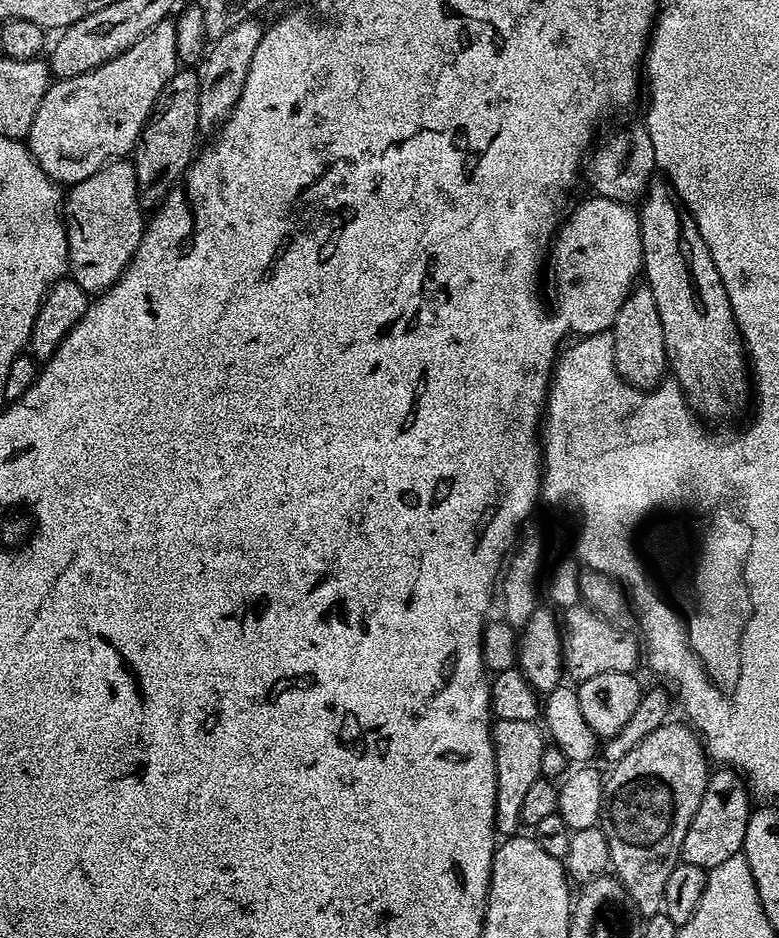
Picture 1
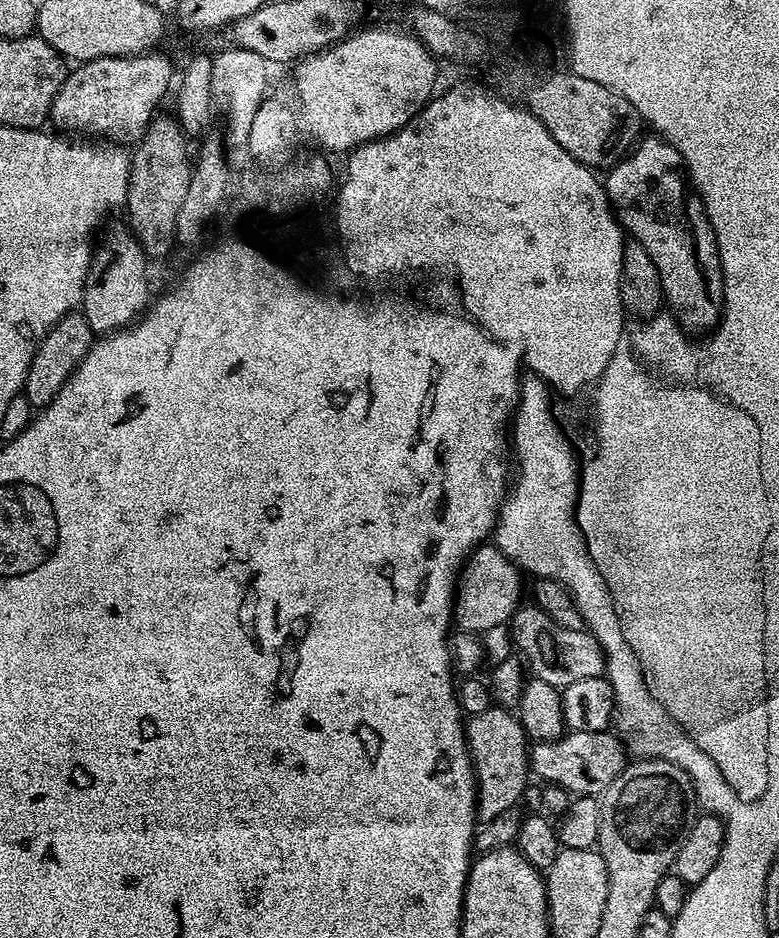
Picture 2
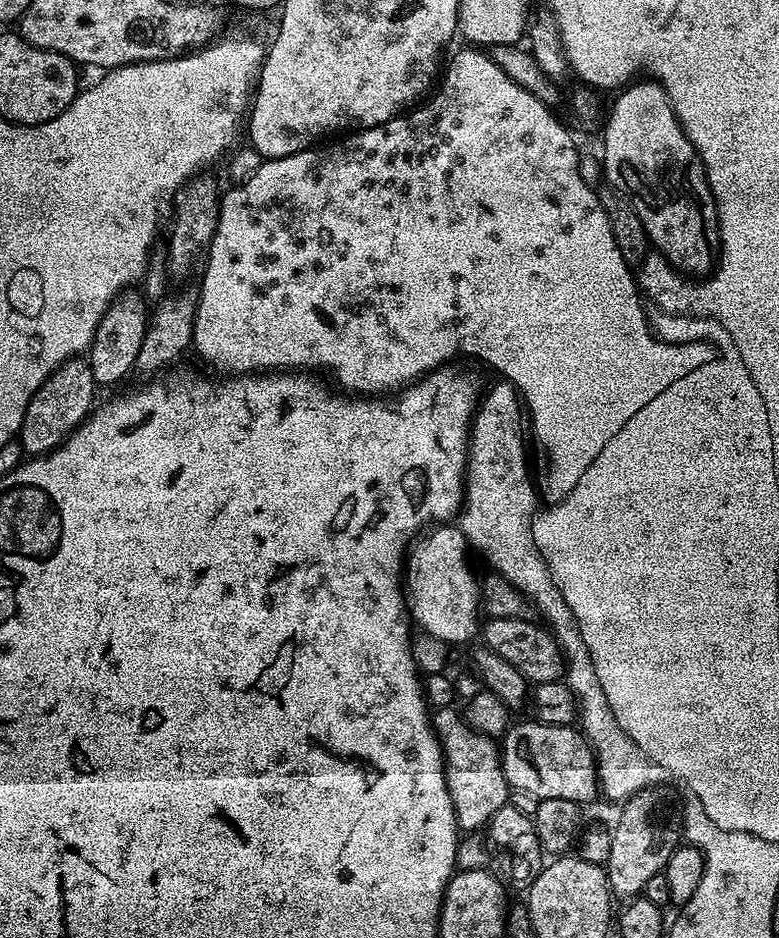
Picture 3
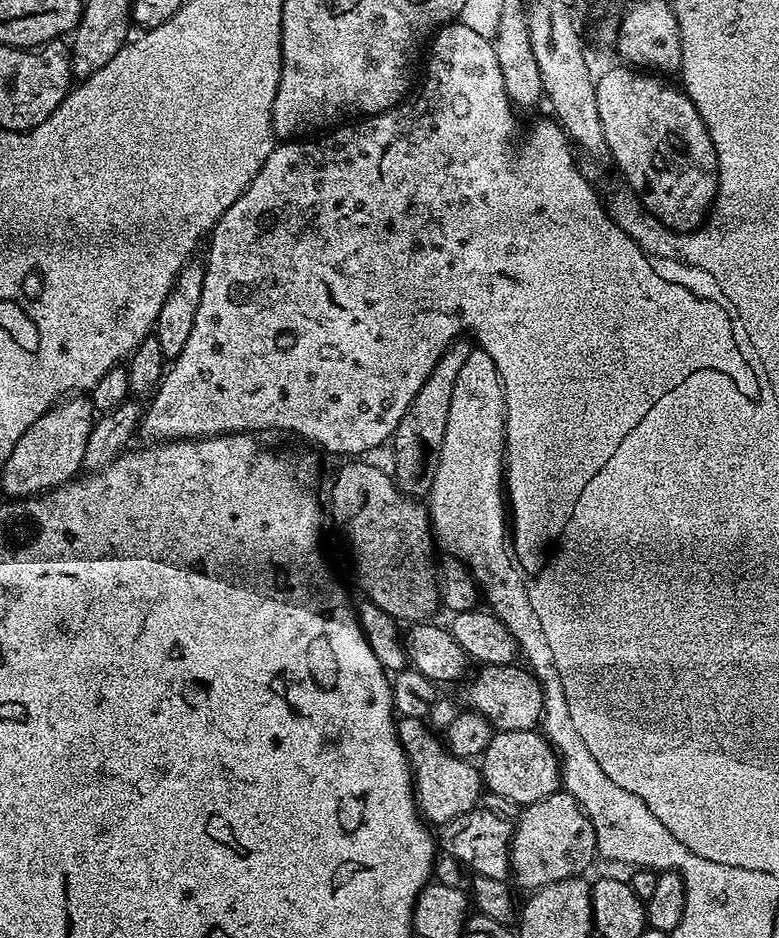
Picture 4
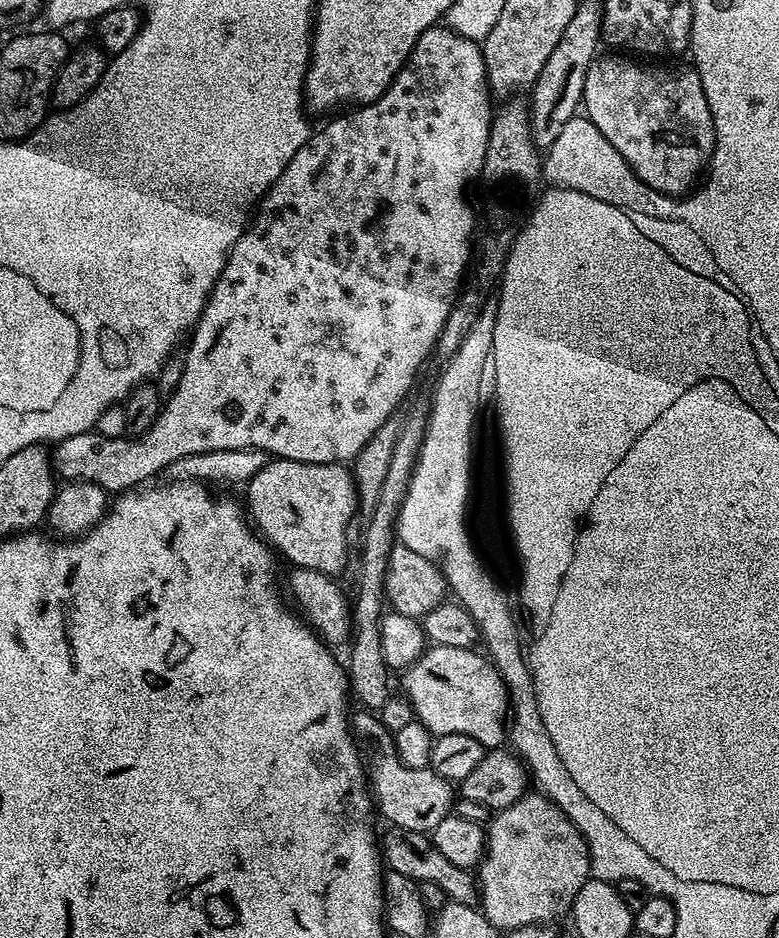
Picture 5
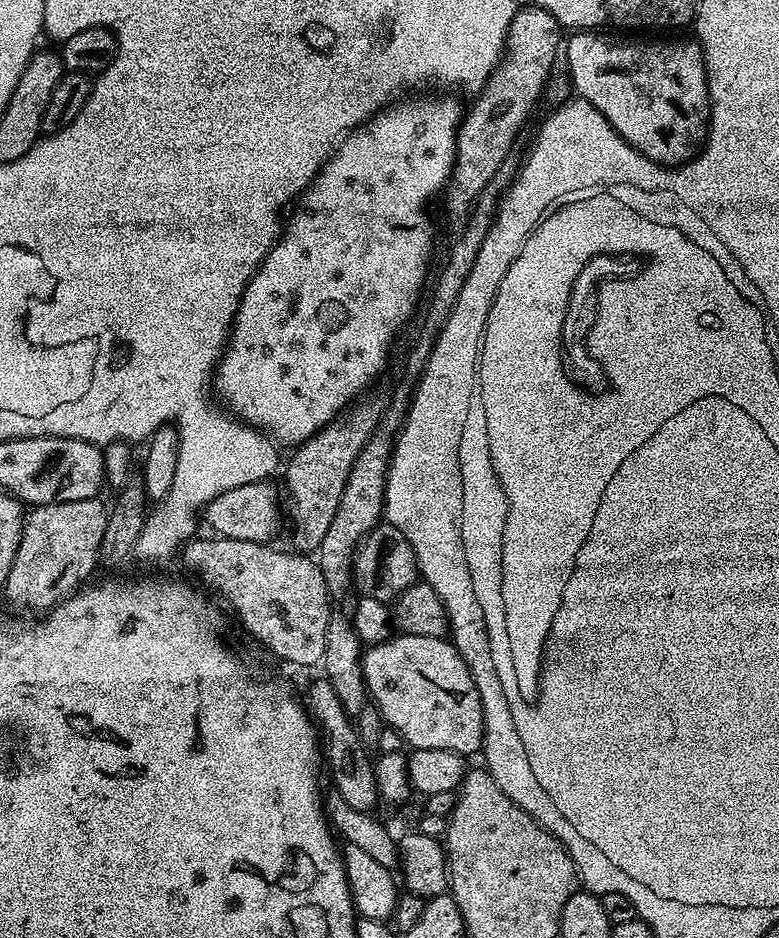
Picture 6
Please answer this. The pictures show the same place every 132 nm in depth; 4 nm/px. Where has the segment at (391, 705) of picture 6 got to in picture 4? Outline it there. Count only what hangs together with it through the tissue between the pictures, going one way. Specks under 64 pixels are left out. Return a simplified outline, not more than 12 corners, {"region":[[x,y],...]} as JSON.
{"region":[[519,663],[477,667],[463,699],[496,732],[533,731],[543,686]]}

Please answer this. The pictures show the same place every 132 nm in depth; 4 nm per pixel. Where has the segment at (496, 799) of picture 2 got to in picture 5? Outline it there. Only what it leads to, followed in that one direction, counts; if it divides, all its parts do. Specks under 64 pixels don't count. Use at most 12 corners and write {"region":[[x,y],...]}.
{"region":[[353,711],[375,807],[393,828],[432,833],[453,781],[398,758],[379,715]]}

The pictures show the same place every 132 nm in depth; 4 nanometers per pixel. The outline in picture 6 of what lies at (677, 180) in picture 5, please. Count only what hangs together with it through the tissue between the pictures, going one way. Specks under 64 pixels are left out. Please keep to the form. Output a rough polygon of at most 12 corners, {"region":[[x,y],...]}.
{"region":[[576,30],[566,75],[655,164],[708,138],[704,51]]}

